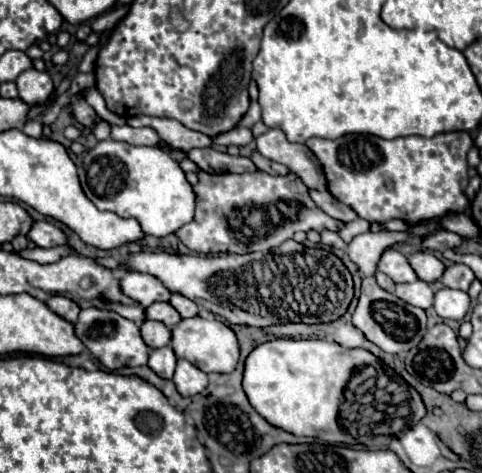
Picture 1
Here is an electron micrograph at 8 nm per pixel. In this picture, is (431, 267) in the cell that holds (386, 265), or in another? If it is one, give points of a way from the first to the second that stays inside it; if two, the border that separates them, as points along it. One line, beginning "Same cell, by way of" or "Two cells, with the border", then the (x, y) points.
Two cells, with the border (408, 256), (408, 261), (410, 262), (412, 269), (414, 269), (416, 275), (419, 278)

